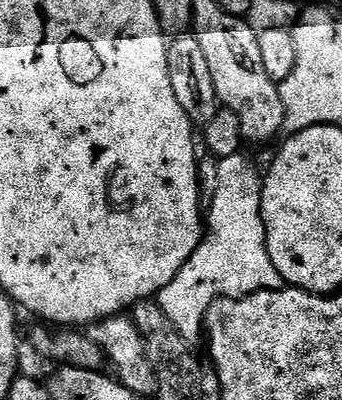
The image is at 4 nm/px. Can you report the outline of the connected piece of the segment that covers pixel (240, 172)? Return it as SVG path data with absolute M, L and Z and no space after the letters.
M244 152L220 158L219 180L207 209L207 224L197 250L187 263L157 292L158 307L171 319L183 343L197 347L203 341L205 313L219 297L246 297L264 289L282 288L283 282L267 251L266 228L262 219L264 178Z

